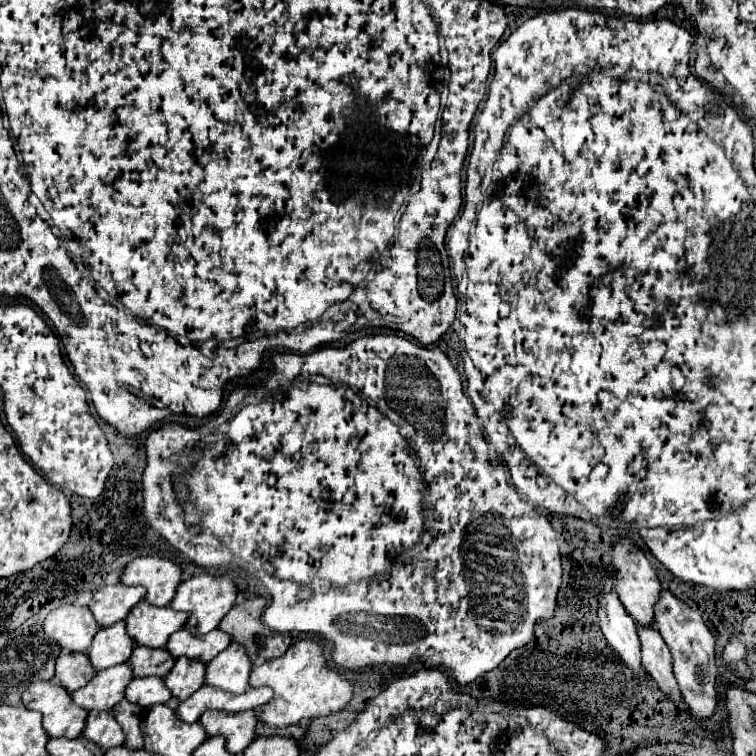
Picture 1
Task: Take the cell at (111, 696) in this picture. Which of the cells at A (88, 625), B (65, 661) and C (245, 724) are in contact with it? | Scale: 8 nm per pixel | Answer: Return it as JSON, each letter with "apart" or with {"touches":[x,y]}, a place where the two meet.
{"A":"apart","B":{"touches":[85,685]},"C":"apart"}

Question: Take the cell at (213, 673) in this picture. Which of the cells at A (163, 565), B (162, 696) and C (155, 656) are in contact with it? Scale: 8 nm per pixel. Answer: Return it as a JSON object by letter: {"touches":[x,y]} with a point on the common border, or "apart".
{"A":"apart","B":"apart","C":"apart"}

